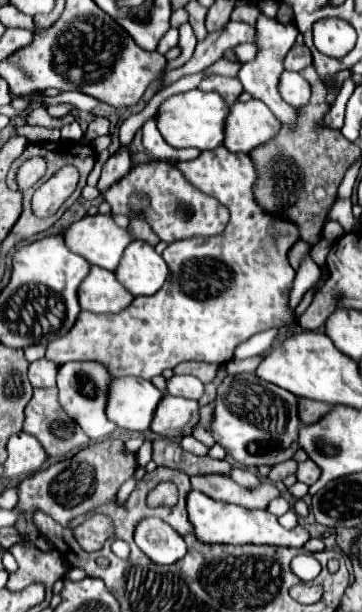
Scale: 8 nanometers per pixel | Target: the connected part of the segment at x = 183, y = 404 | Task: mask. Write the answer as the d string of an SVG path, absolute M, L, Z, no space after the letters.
M165 395L163 401L157 407L155 419L151 423L151 431L163 435L163 437L177 437L177 431L187 433L183 429L195 427L199 423L199 403L183 397Z

